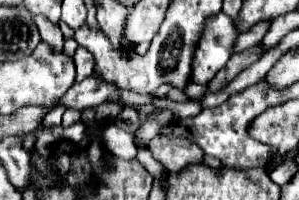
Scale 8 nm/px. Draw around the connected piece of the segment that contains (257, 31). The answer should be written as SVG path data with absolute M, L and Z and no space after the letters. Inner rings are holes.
M270 20L258 22L246 32L240 34L234 45L234 52L239 52L259 44L269 30L270 25Z

